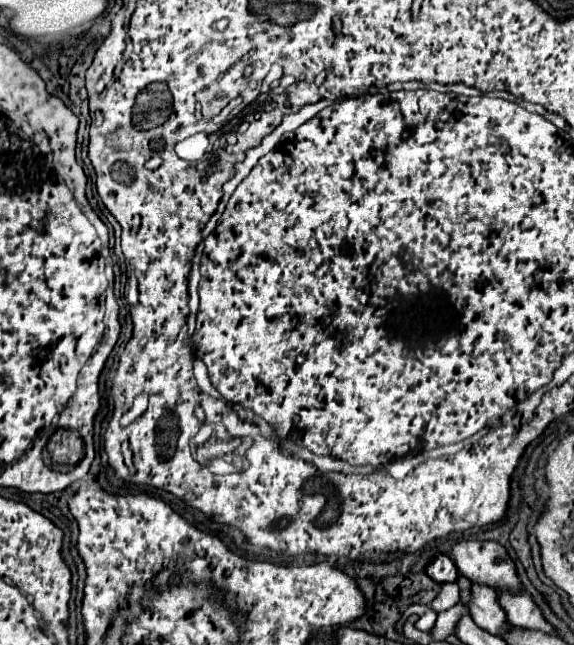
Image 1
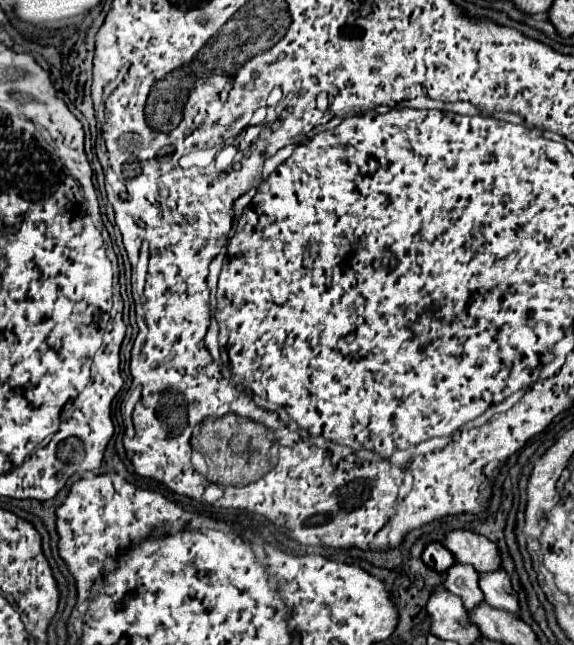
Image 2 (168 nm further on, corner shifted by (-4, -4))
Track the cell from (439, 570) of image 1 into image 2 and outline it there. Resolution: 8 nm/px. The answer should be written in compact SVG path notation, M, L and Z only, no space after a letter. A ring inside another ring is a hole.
M430 543L424 553L422 553L422 561L434 569L436 573L444 573L450 569L450 565L454 565L454 555L440 543Z

